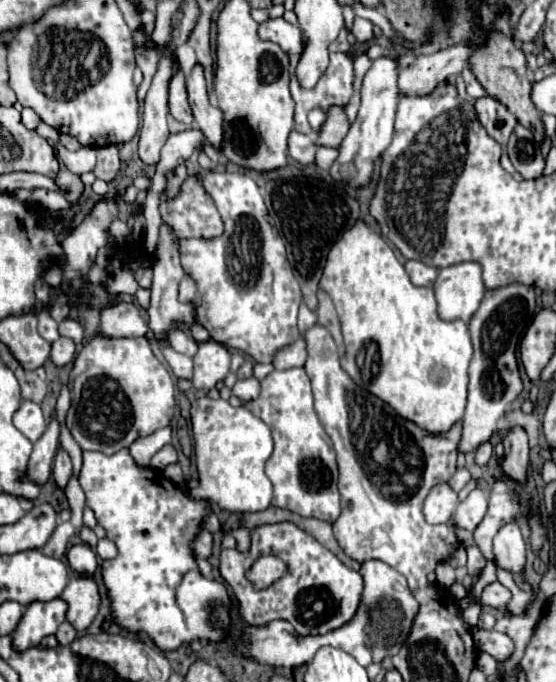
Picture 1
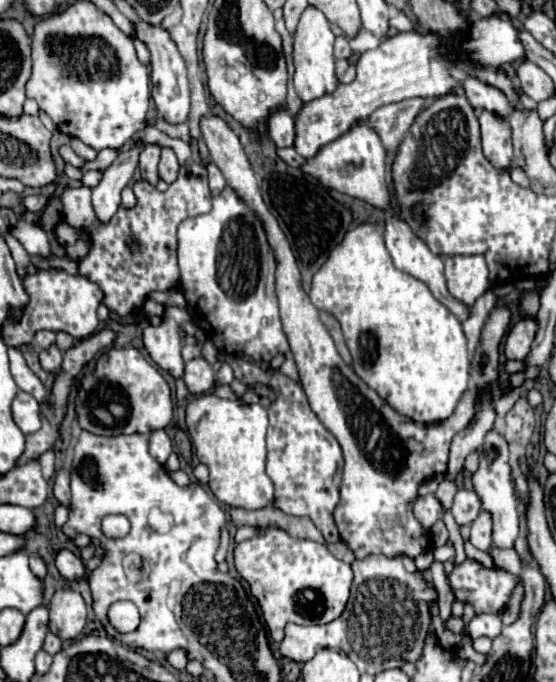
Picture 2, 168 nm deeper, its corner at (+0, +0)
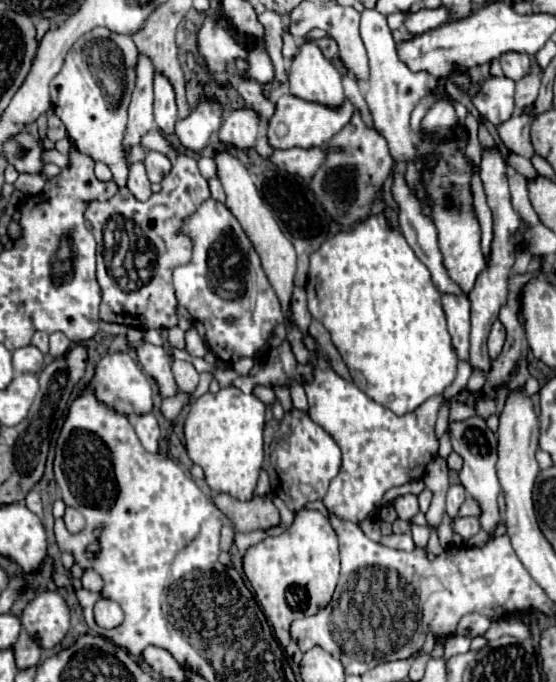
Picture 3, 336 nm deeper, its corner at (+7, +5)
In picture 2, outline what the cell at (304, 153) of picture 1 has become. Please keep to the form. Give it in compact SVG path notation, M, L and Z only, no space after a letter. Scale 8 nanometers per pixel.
M280 109L270 115L268 119L268 135L276 143L276 147L294 147L296 129L294 129L294 117L288 109Z

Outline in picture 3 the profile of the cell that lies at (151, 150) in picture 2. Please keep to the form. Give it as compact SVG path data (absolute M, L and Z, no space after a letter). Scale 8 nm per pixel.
M137 162L137 164L131 166L127 188L131 190L131 194L137 200L149 200L149 196L151 196L151 184L147 180L147 172L145 172L143 162Z

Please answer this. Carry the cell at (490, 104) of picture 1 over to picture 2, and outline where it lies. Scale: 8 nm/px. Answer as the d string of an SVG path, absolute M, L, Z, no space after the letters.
M480 113L482 127L482 149L484 155L500 169L512 163L512 141L510 141L510 125L498 113Z

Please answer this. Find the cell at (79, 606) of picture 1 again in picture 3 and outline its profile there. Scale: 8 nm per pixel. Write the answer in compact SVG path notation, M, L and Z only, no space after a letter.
M41 592L25 606L21 624L29 636L37 636L41 648L49 650L57 646L69 630L69 608L59 594Z

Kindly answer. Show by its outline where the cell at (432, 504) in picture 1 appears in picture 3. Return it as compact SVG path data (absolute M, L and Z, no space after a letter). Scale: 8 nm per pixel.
M405 494L393 500L393 508L401 520L411 520L419 512L417 496L415 494Z

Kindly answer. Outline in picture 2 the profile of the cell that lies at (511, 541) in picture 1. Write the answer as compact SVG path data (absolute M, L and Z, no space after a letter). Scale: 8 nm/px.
M490 431L482 449L480 449L480 467L474 473L474 491L482 499L482 509L490 511L494 517L494 531L492 543L498 549L512 549L518 537L518 511L516 511L516 497L510 481L510 463L508 463L508 443L496 431Z

